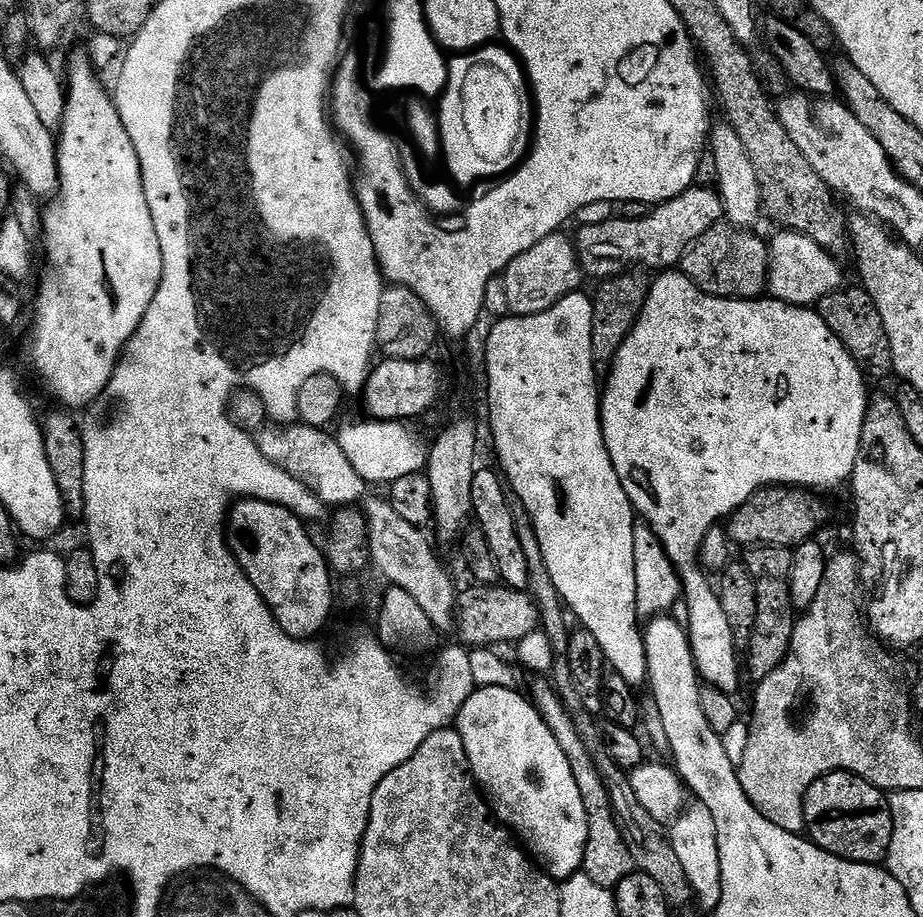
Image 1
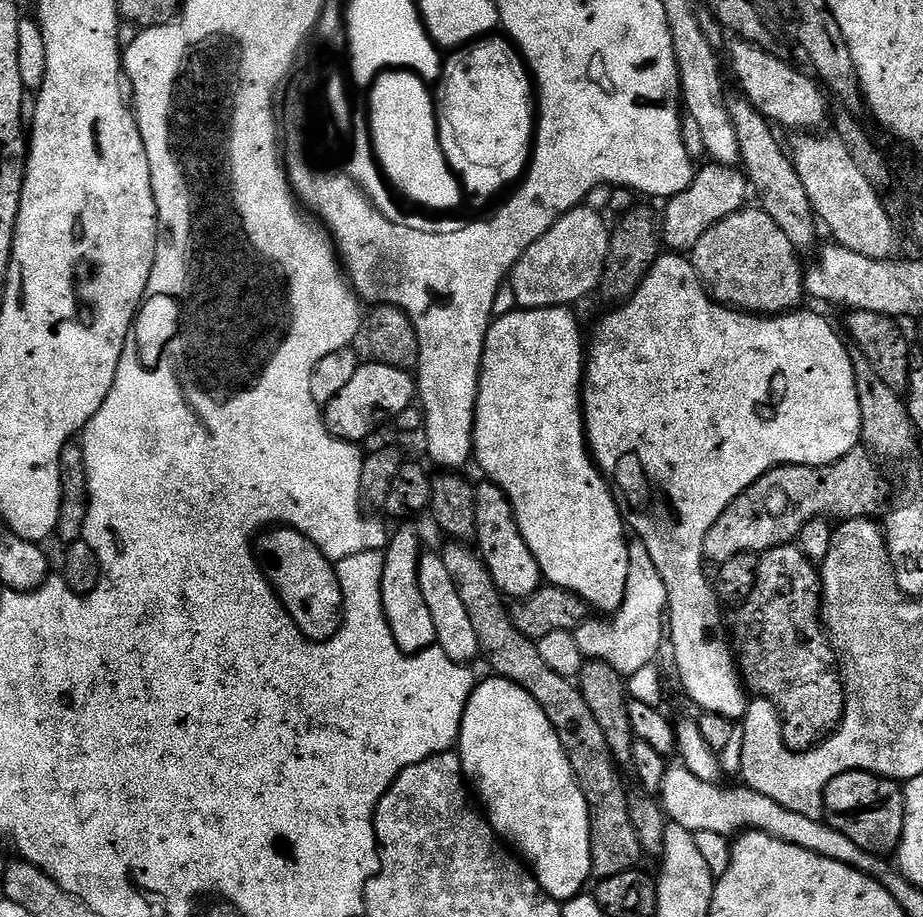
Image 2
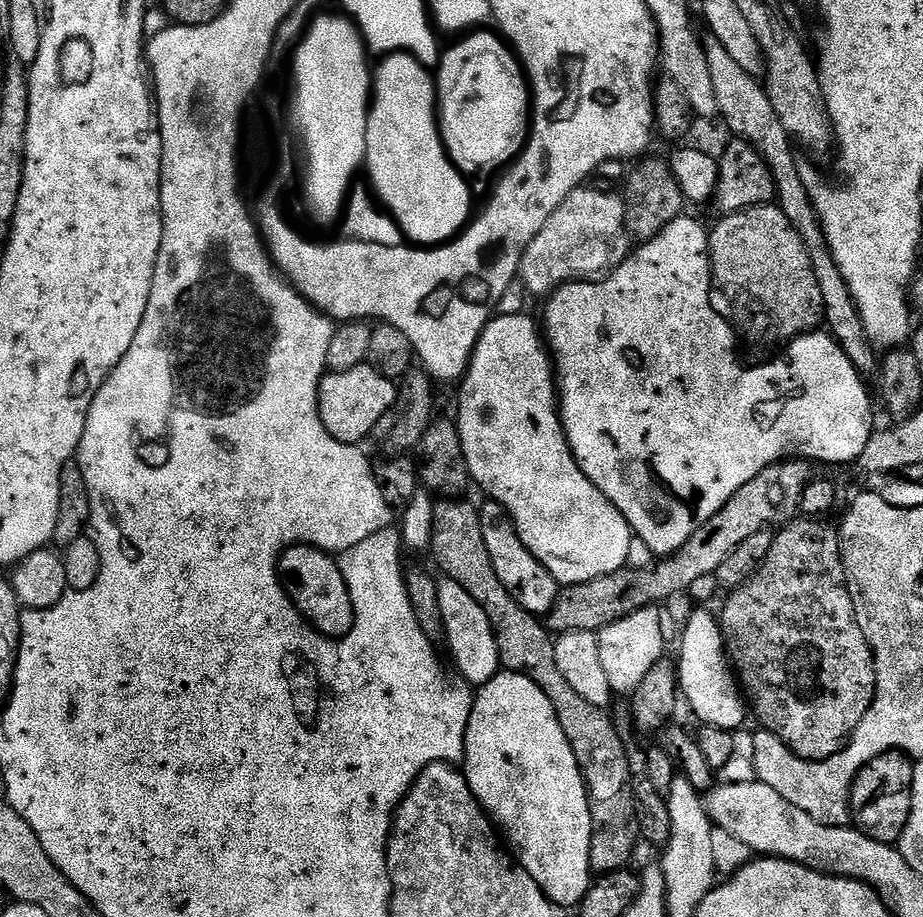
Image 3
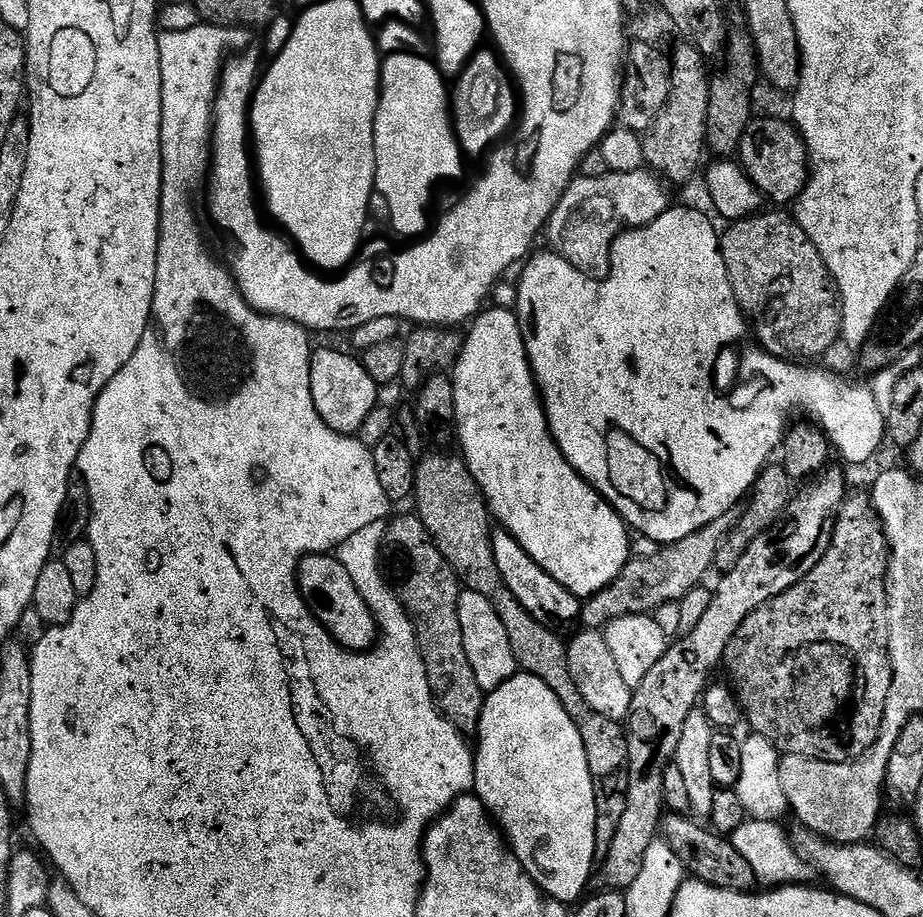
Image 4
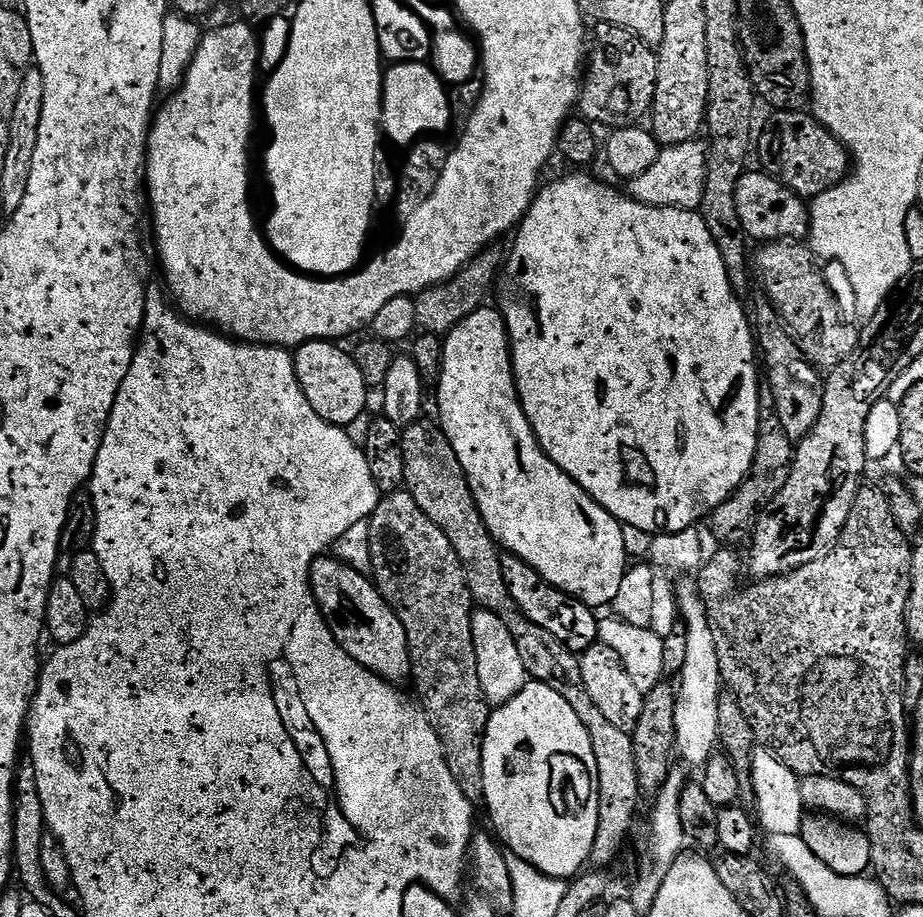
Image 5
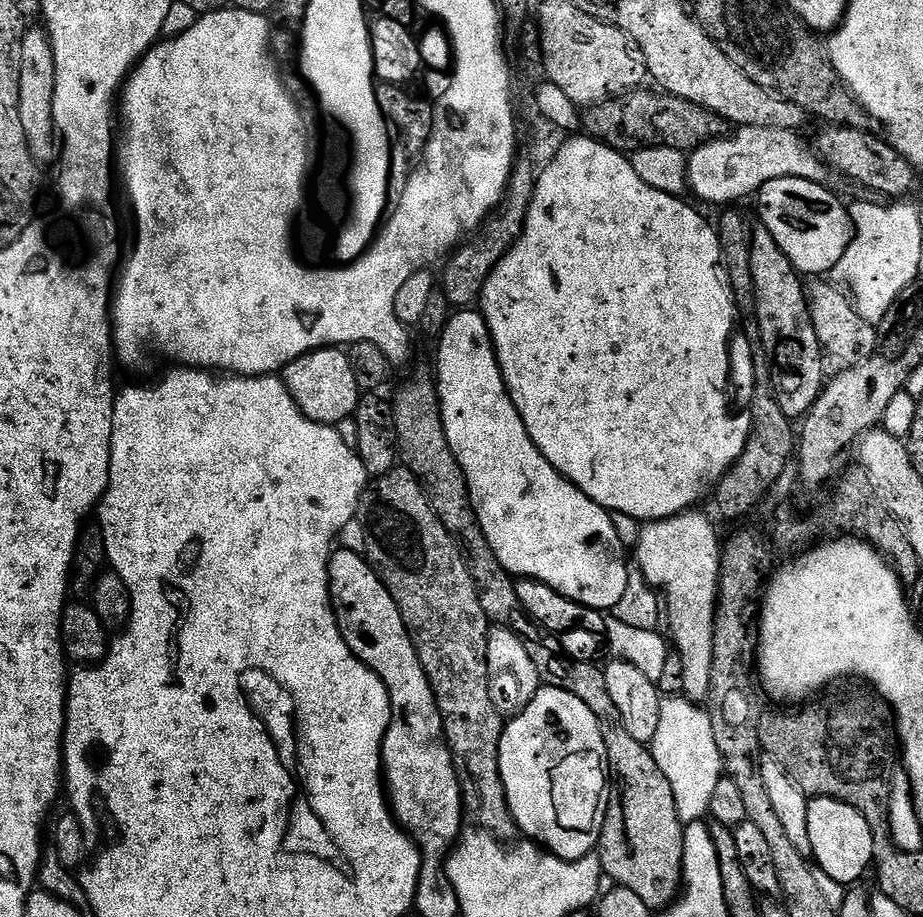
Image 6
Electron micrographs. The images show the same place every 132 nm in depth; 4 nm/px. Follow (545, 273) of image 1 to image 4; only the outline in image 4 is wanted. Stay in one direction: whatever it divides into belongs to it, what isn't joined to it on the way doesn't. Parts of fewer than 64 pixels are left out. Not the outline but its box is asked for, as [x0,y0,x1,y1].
[546,167,669,280]

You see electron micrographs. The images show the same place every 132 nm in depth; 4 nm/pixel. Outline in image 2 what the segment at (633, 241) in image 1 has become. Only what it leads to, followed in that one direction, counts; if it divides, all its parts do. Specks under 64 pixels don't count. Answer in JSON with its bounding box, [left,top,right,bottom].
[662,162,750,254]

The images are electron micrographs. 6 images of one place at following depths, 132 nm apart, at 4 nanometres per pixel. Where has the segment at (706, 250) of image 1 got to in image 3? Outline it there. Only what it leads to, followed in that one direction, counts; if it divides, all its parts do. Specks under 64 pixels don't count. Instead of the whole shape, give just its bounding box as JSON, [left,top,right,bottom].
[708,204,824,348]

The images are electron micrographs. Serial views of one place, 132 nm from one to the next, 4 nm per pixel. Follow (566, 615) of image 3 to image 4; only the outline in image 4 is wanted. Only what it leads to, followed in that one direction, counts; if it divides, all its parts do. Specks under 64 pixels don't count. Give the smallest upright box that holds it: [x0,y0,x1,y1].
[579,511,737,630]

